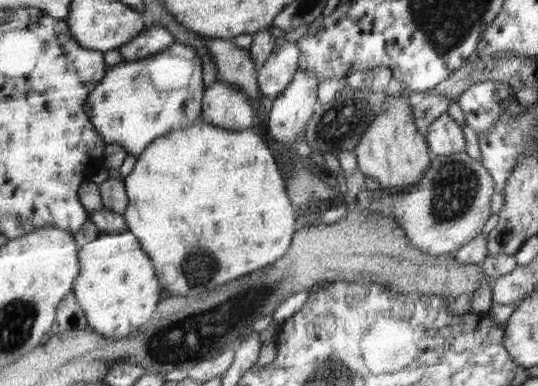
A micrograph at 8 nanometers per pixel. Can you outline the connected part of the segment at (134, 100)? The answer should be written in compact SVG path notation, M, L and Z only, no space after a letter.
M176 41L165 51L146 57L139 61L123 61L107 71L107 79L103 78L89 93L86 99L86 112L89 121L98 130L107 144L118 143L126 153L139 157L146 147L157 138L162 138L170 131L191 127L201 115L201 101L187 101L187 91L203 93L201 83L201 57L195 53L193 46Z

